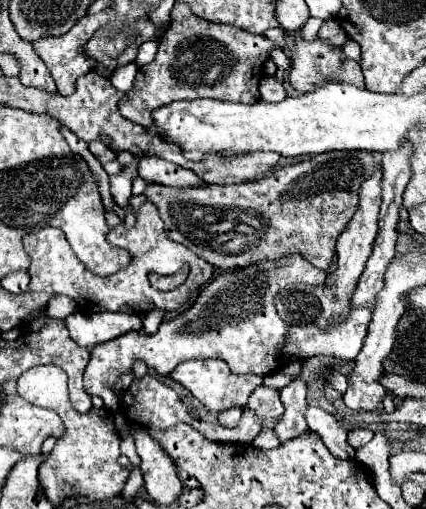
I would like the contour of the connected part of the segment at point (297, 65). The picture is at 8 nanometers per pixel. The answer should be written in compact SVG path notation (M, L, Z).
M283 29L285 35L291 39L291 71L289 71L289 81L291 85L305 93L305 91L313 91L317 89L319 83L325 81L341 81L341 83L353 83L353 85L365 85L363 83L363 73L361 73L361 65L357 61L351 61L343 55L343 51L335 45L331 45L329 41L323 41L321 37L315 37L311 41L301 37L301 29L299 31L287 31Z

